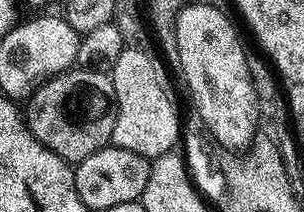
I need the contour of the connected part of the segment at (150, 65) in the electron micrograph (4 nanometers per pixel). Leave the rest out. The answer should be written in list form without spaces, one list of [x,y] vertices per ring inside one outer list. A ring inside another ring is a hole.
[[[125,47],[120,56],[116,56],[116,64],[108,74],[118,105],[116,128],[112,128],[112,143],[151,160],[171,153],[180,142],[178,106],[174,103],[173,92],[169,90],[170,78],[162,67],[163,59],[158,56],[153,58],[152,55],[150,50]]]

